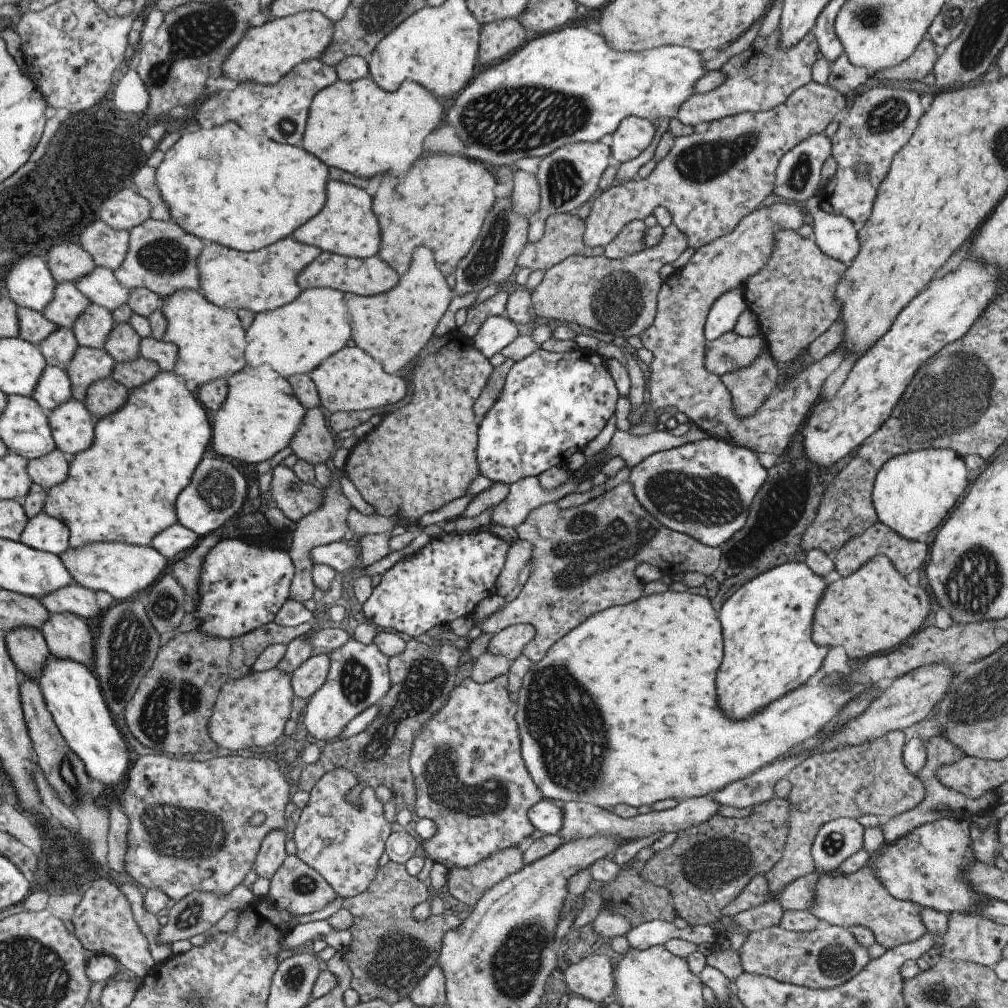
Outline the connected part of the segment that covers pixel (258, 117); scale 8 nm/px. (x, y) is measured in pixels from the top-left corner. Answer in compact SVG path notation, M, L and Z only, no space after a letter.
M309 59L301 61L295 65L293 69L284 74L274 85L258 85L251 81L238 82L230 91L219 91L215 94L209 94L199 101L195 111L196 124L201 128L208 129L219 126L224 122L232 122L239 126L241 130L249 132L249 134L263 135L265 138L271 138L273 142L283 142L283 144L293 144L297 146L303 134L303 128L306 123L308 108L311 99L322 88L332 85L337 80L334 67L325 66L317 59Z

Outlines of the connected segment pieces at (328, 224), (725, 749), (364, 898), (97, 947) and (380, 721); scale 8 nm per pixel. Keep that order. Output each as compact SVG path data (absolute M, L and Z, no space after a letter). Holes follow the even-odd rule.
M329 180L325 186L325 202L319 212L309 222L293 232L297 242L313 245L320 251L335 253L354 259L362 259L376 254L379 246L380 230L378 220L371 210L372 198L359 188L343 182Z
M667 590L662 593L643 595L633 602L600 610L558 638L547 649L543 658L532 663L527 672L523 674L514 700L516 706L514 719L520 738L520 755L531 780L542 794L542 798L561 800L561 802L591 803L609 811L618 804L636 809L641 804L650 806L651 803L660 799L673 798L682 801L707 793L715 793L725 785L730 785L733 781L738 781L741 777L745 777L772 763L777 758L781 758L783 753L793 749L794 746L801 745L803 741L811 740L821 729L827 729L831 718L835 718L838 710L853 696L869 687L869 685L852 685L849 687L843 675L830 674L813 686L807 685L805 682L794 691L788 692L766 707L762 707L755 715L749 717L749 720L729 722L717 710L715 686L713 686L713 678L715 678L717 666L721 662L721 648L721 628L719 628L719 622L715 618L715 612L713 612L709 600L704 596L694 595L687 591L680 593ZM585 686L589 686L589 694L583 692Z
M388 861L382 867L378 867L376 875L369 886L358 895L342 900L342 907L353 916L353 925L348 929L351 940L343 950L344 959L352 972L350 988L357 992L360 1002L367 1002L372 998L380 998L390 1005L397 1000L409 996L413 987L427 972L427 969L438 960L440 944L445 932L453 930L460 925L462 920L457 916L447 915L416 921L412 918L412 910L415 905L427 901L427 887L415 876L407 874L404 865Z
M94 880L85 890L70 916L73 934L80 945L93 953L112 956L120 968L131 970L135 978L142 979L155 965L148 951L146 938L141 934L132 912L119 886L108 880Z
M416 639L406 642L405 650L388 660L390 672L389 690L381 697L376 707L378 713L361 732L339 741L325 741L315 762L302 768L297 788L308 793L325 773L335 769L347 769L354 773L363 787L389 789L399 805L413 806L415 788L408 767L412 740L418 730L447 702L455 686L456 666L463 658L463 650L445 644L441 648L418 643Z

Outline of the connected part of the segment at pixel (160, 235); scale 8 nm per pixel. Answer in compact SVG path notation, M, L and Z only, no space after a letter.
M149 218L128 231L125 256L112 273L122 287L145 287L154 292L159 299L164 299L177 289L199 291L196 258L203 245L201 239L183 232L173 221Z

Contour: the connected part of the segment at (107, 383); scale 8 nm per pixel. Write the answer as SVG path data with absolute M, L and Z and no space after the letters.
M110 376L92 382L86 388L84 407L94 420L113 412L122 405L128 390Z

